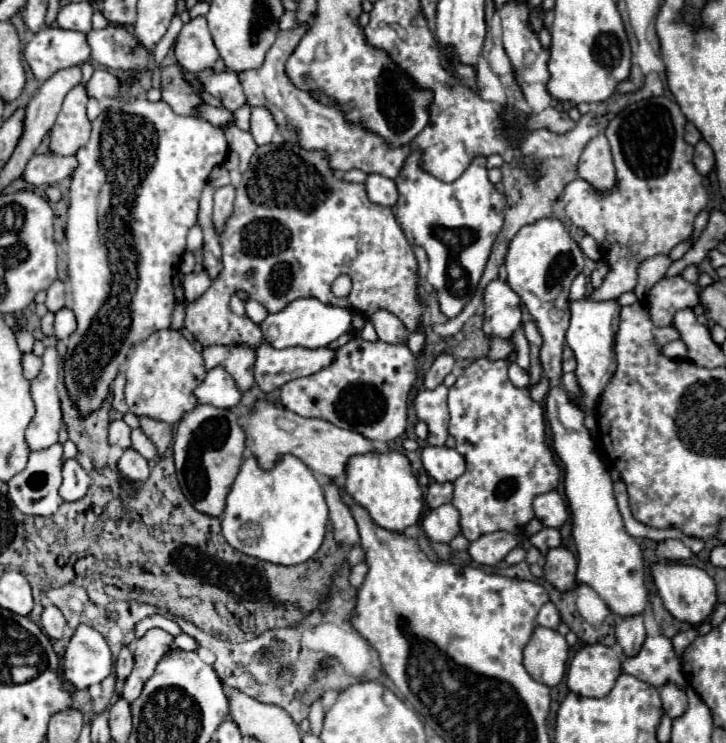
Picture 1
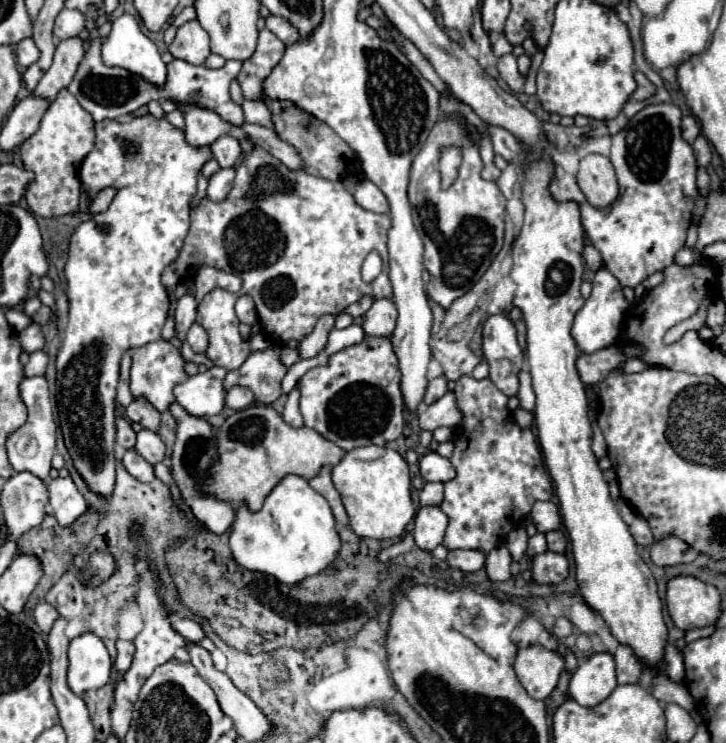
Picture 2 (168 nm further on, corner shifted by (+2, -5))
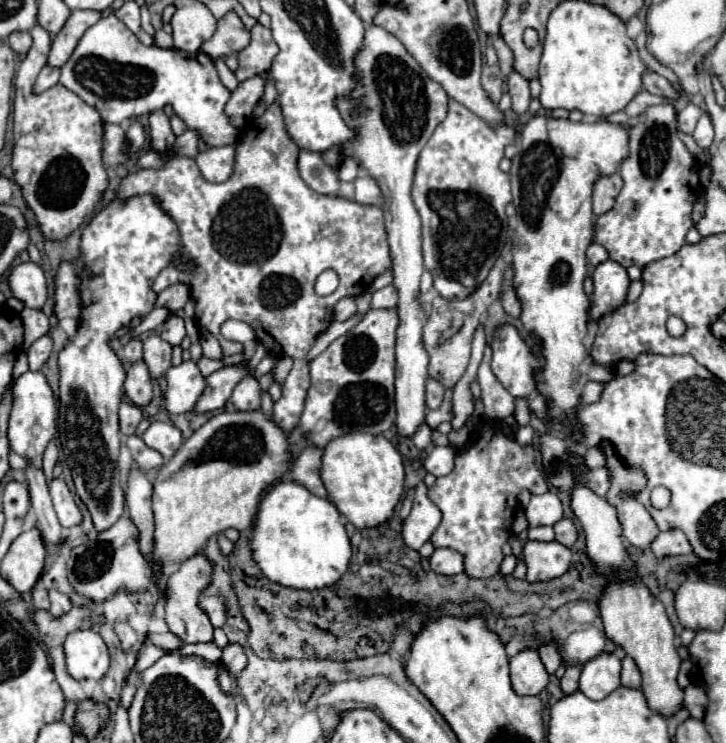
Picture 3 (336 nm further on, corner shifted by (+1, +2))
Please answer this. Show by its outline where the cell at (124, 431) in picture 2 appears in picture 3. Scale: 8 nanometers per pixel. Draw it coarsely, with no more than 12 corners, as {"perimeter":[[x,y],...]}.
{"perimeter":[[120,405],[120,431],[132,435],[142,421],[138,405]]}

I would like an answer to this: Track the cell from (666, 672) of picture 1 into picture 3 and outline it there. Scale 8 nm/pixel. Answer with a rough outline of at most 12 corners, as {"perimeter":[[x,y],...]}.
{"perimeter":[[688,685],[684,703],[692,719],[702,721],[708,697],[702,687]]}

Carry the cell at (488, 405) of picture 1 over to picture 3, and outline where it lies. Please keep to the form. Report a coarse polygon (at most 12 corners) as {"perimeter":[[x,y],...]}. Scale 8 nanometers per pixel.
{"perimeter":[[492,423],[428,489],[432,545],[494,577],[516,495],[548,491],[534,447]]}

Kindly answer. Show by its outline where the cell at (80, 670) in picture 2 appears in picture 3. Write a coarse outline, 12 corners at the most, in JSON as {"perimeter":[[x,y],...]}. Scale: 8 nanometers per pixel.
{"perimeter":[[74,631],[64,643],[74,679],[102,679],[110,657],[102,637]]}

